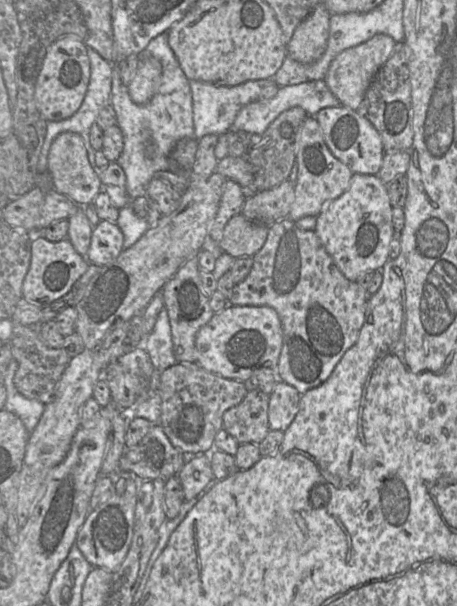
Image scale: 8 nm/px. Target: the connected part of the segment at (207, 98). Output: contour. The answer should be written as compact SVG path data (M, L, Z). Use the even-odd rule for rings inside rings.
M274 77L271 79L250 80L235 86L221 86L190 80L195 138L199 140L207 134L218 136L226 134L231 129L238 112L250 102L257 101L262 88L271 84L275 84Z

